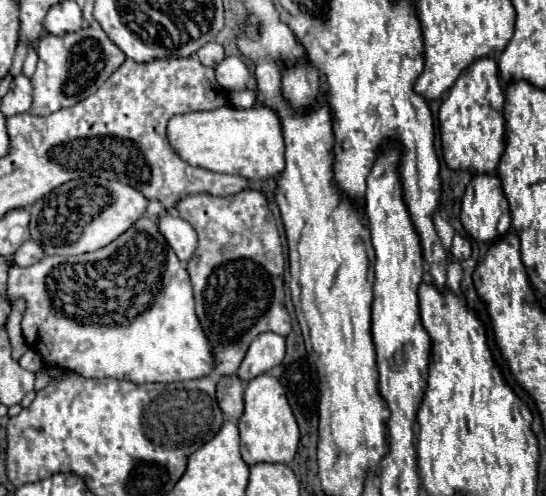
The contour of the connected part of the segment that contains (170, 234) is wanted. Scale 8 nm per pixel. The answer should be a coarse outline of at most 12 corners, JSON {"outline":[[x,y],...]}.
{"outline":[[164,211],[158,229],[186,263],[196,249],[196,231],[182,217]]}

